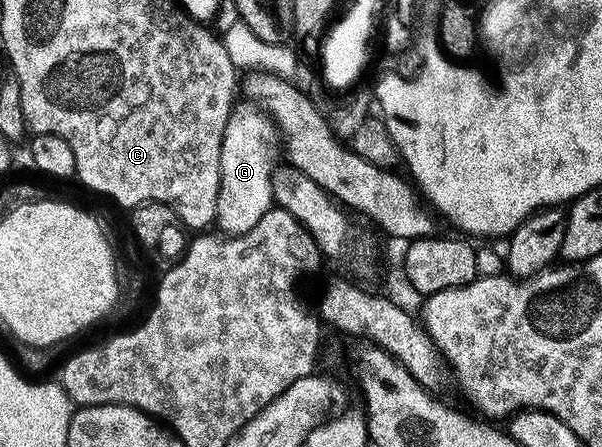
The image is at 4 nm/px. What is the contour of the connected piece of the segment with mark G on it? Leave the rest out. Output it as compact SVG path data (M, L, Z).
M246 100L232 106L231 115L225 124L225 136L221 140L221 180L215 213L217 226L220 226L218 229L224 235L234 236L249 233L257 224L257 220L261 220L265 212L273 209L271 177L275 175L277 163L280 161L278 158L281 158L281 135L271 117Z

